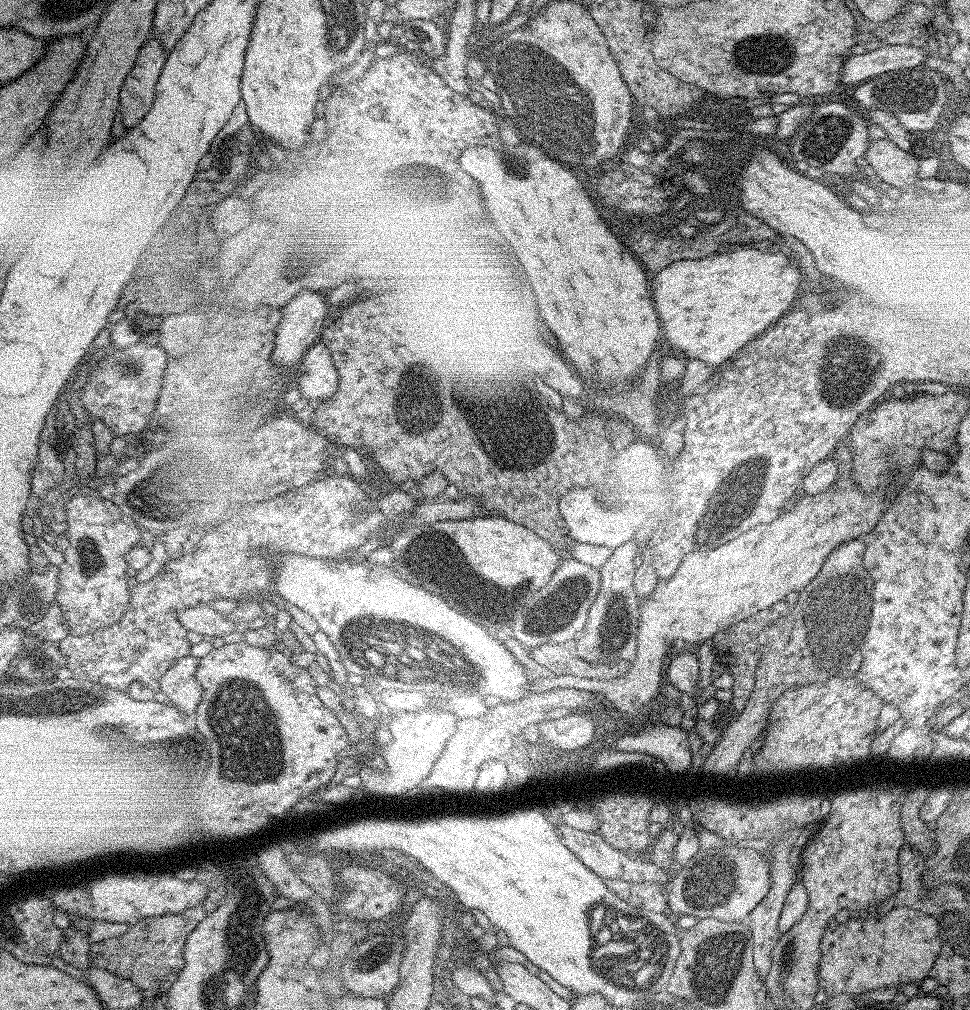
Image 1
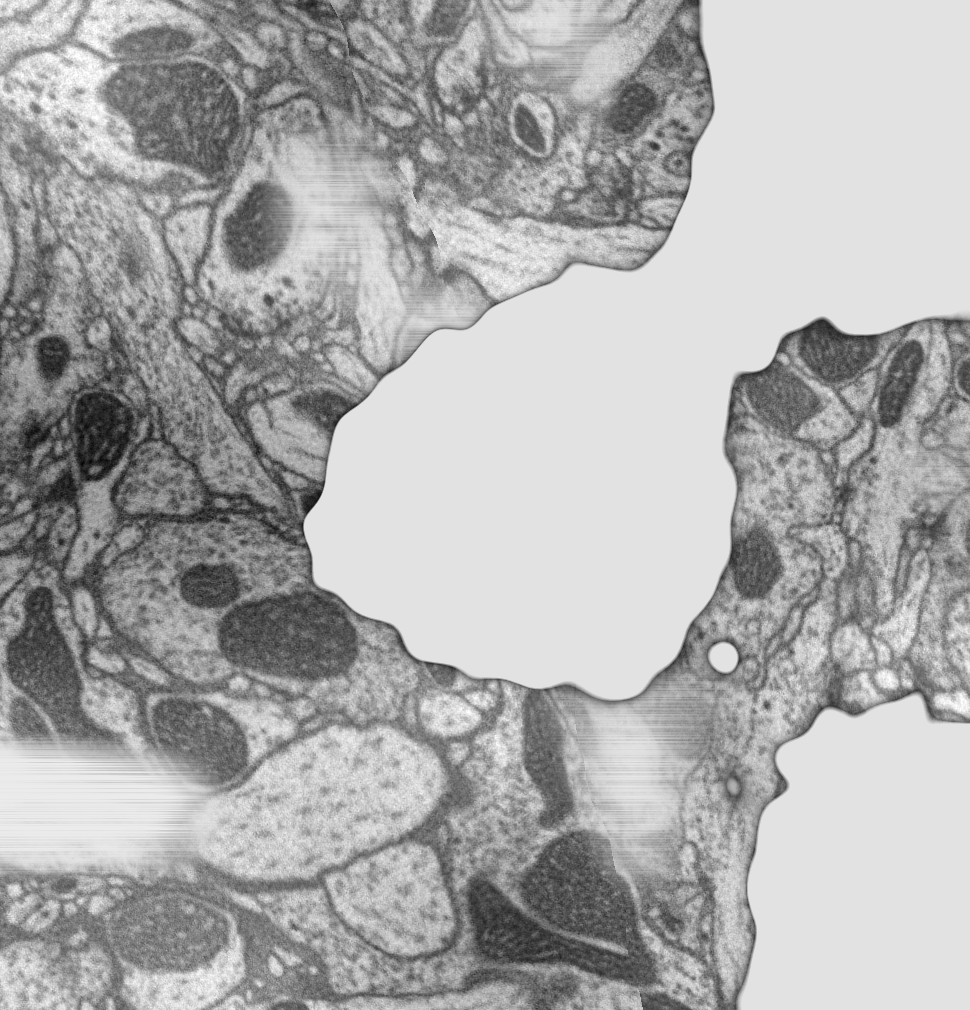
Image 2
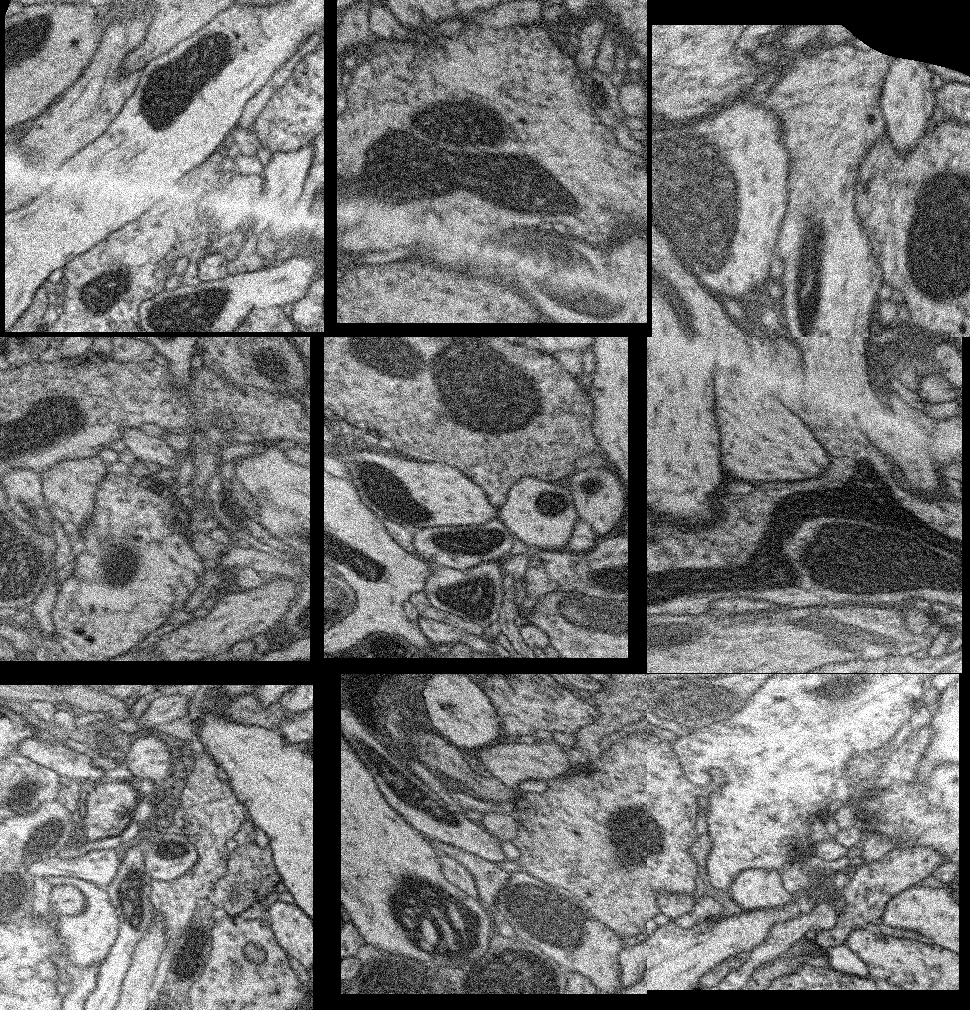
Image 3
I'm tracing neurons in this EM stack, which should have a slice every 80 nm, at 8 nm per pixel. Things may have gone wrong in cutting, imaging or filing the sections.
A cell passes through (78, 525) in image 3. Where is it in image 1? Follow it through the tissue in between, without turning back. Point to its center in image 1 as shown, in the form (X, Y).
(181, 684)

